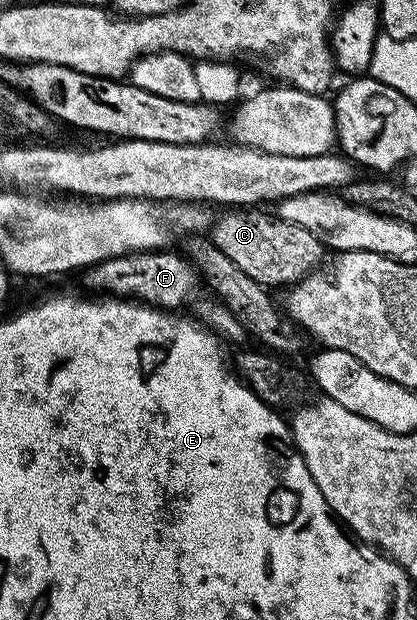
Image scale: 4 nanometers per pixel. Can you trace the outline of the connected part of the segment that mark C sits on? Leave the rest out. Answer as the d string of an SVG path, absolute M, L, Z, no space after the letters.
M229 208L221 214L211 226L211 237L219 248L239 266L252 280L261 286L288 287L306 272L314 269L322 261L323 247L321 241L307 228L299 228L299 224L284 222L282 218L270 214L260 214L257 208Z

